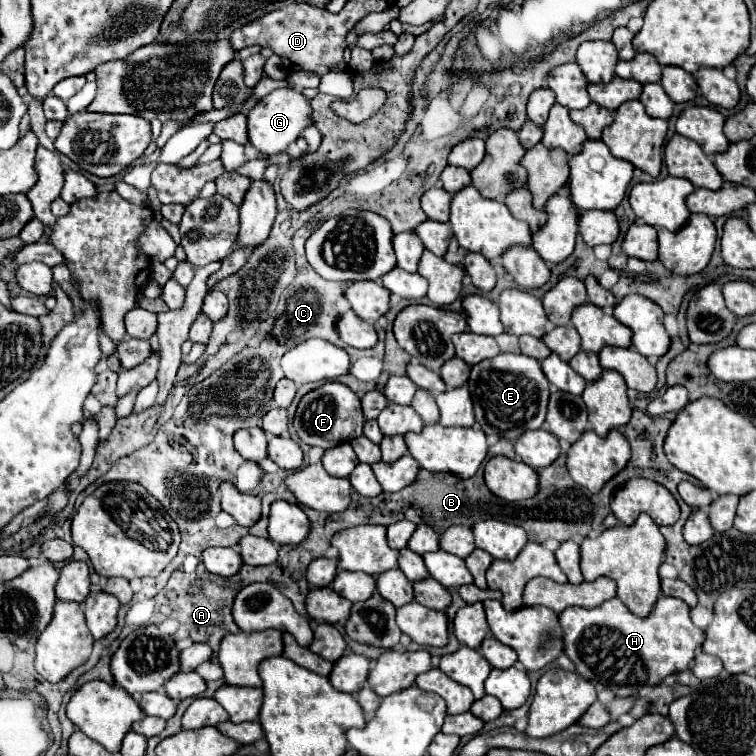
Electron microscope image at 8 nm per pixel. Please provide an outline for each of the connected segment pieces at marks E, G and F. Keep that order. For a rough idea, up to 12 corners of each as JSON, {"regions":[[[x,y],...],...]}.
{"regions":[[[528,355],[470,371],[476,421],[514,443],[544,423],[550,383]],[[274,89],[248,113],[248,141],[272,157],[310,121],[308,99]],[[326,381],[300,399],[302,443],[330,449],[362,433],[360,399]]]}

